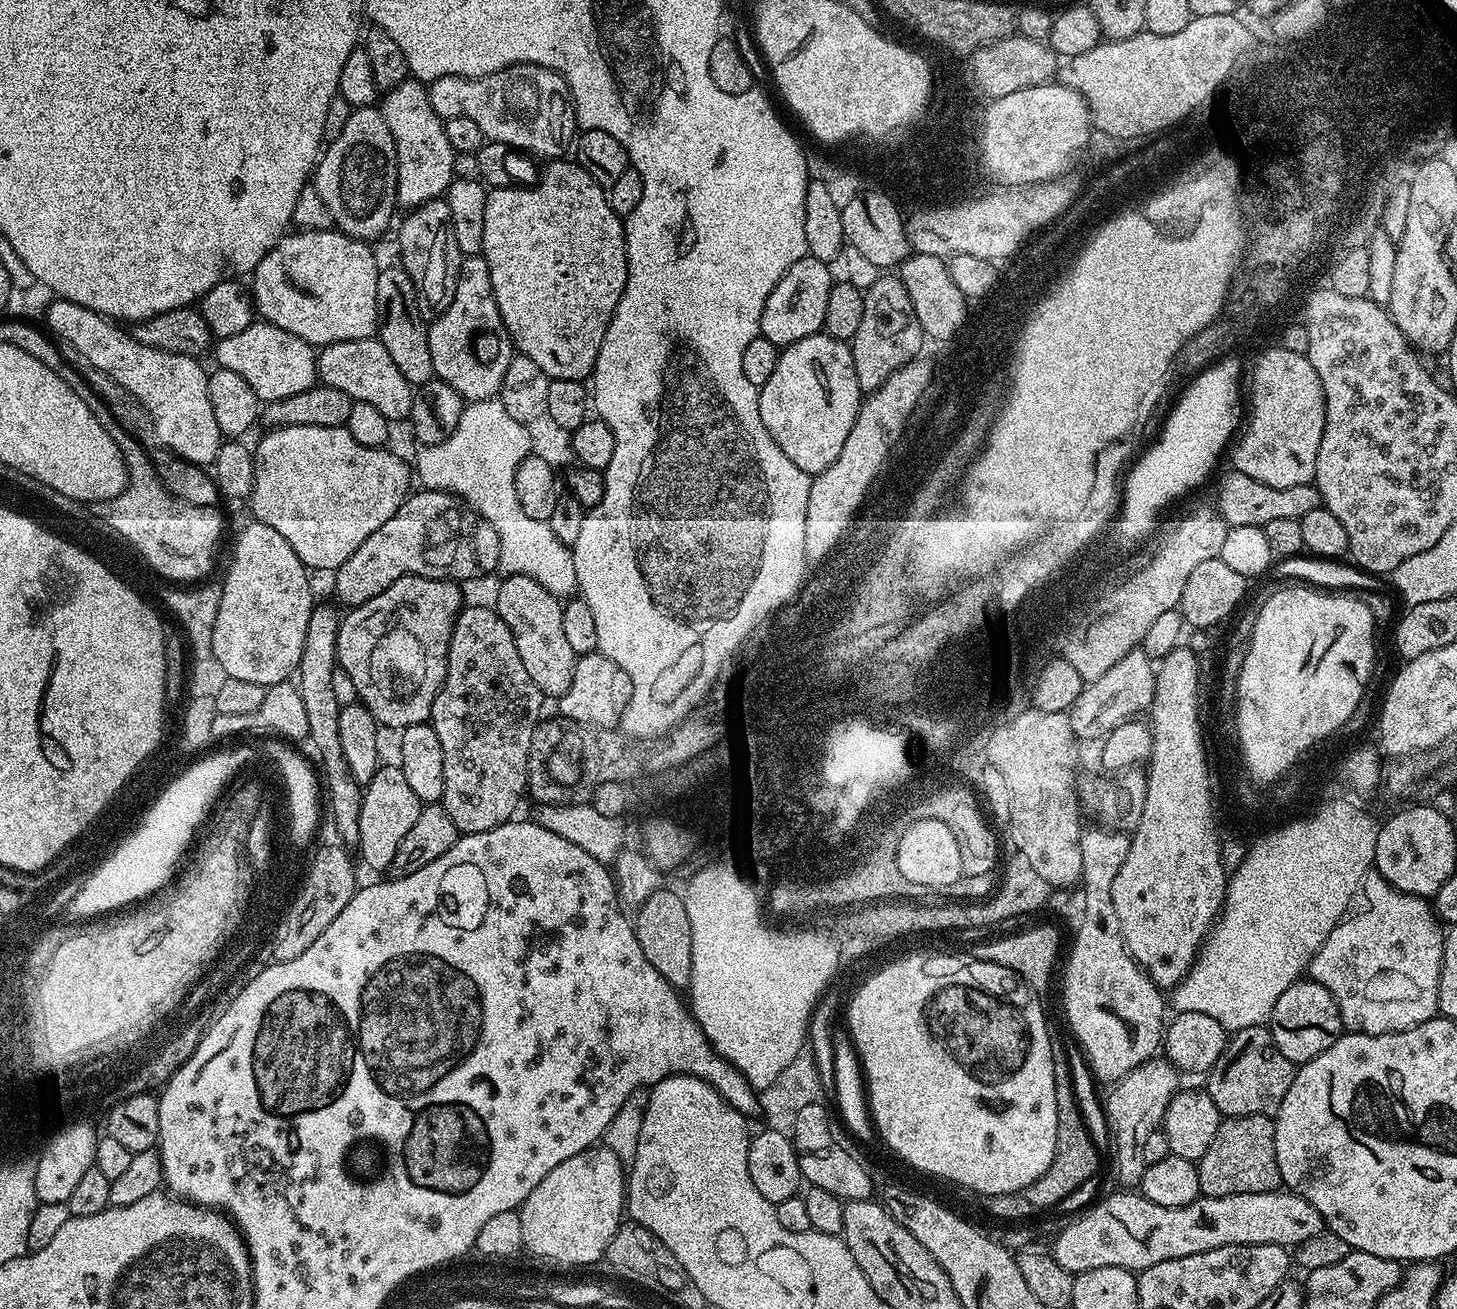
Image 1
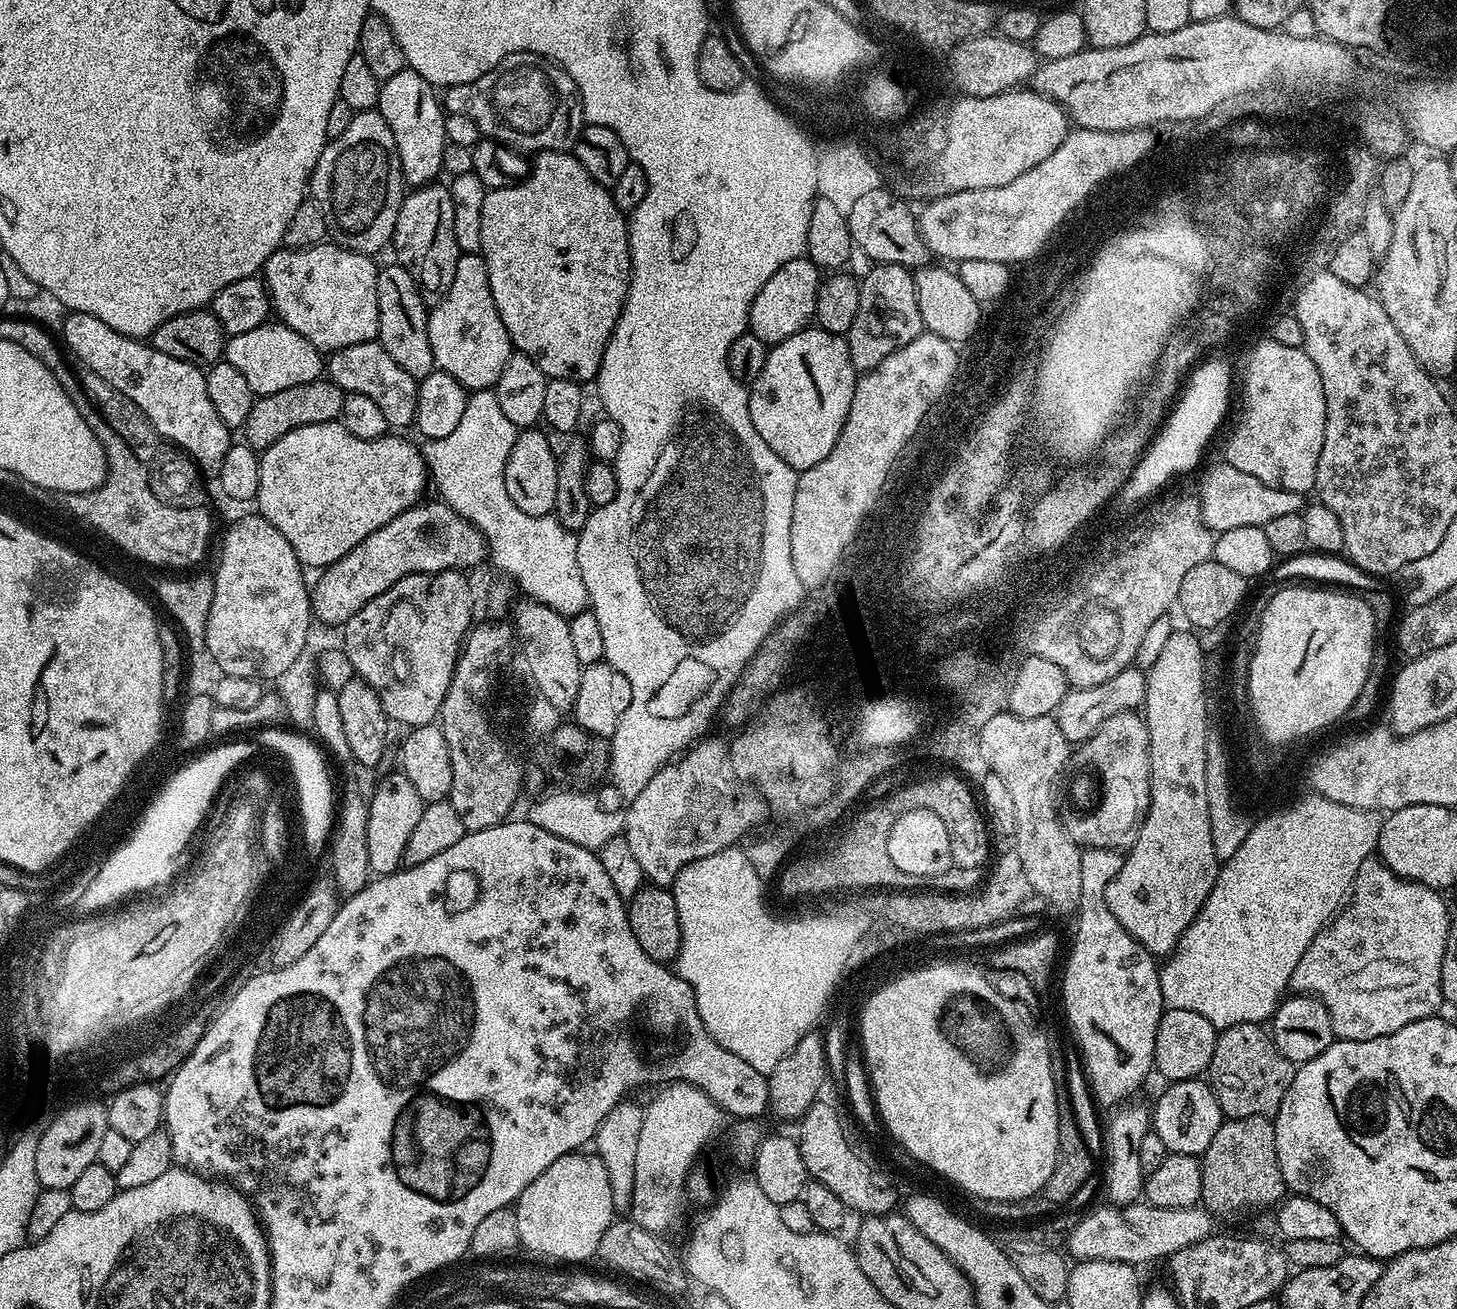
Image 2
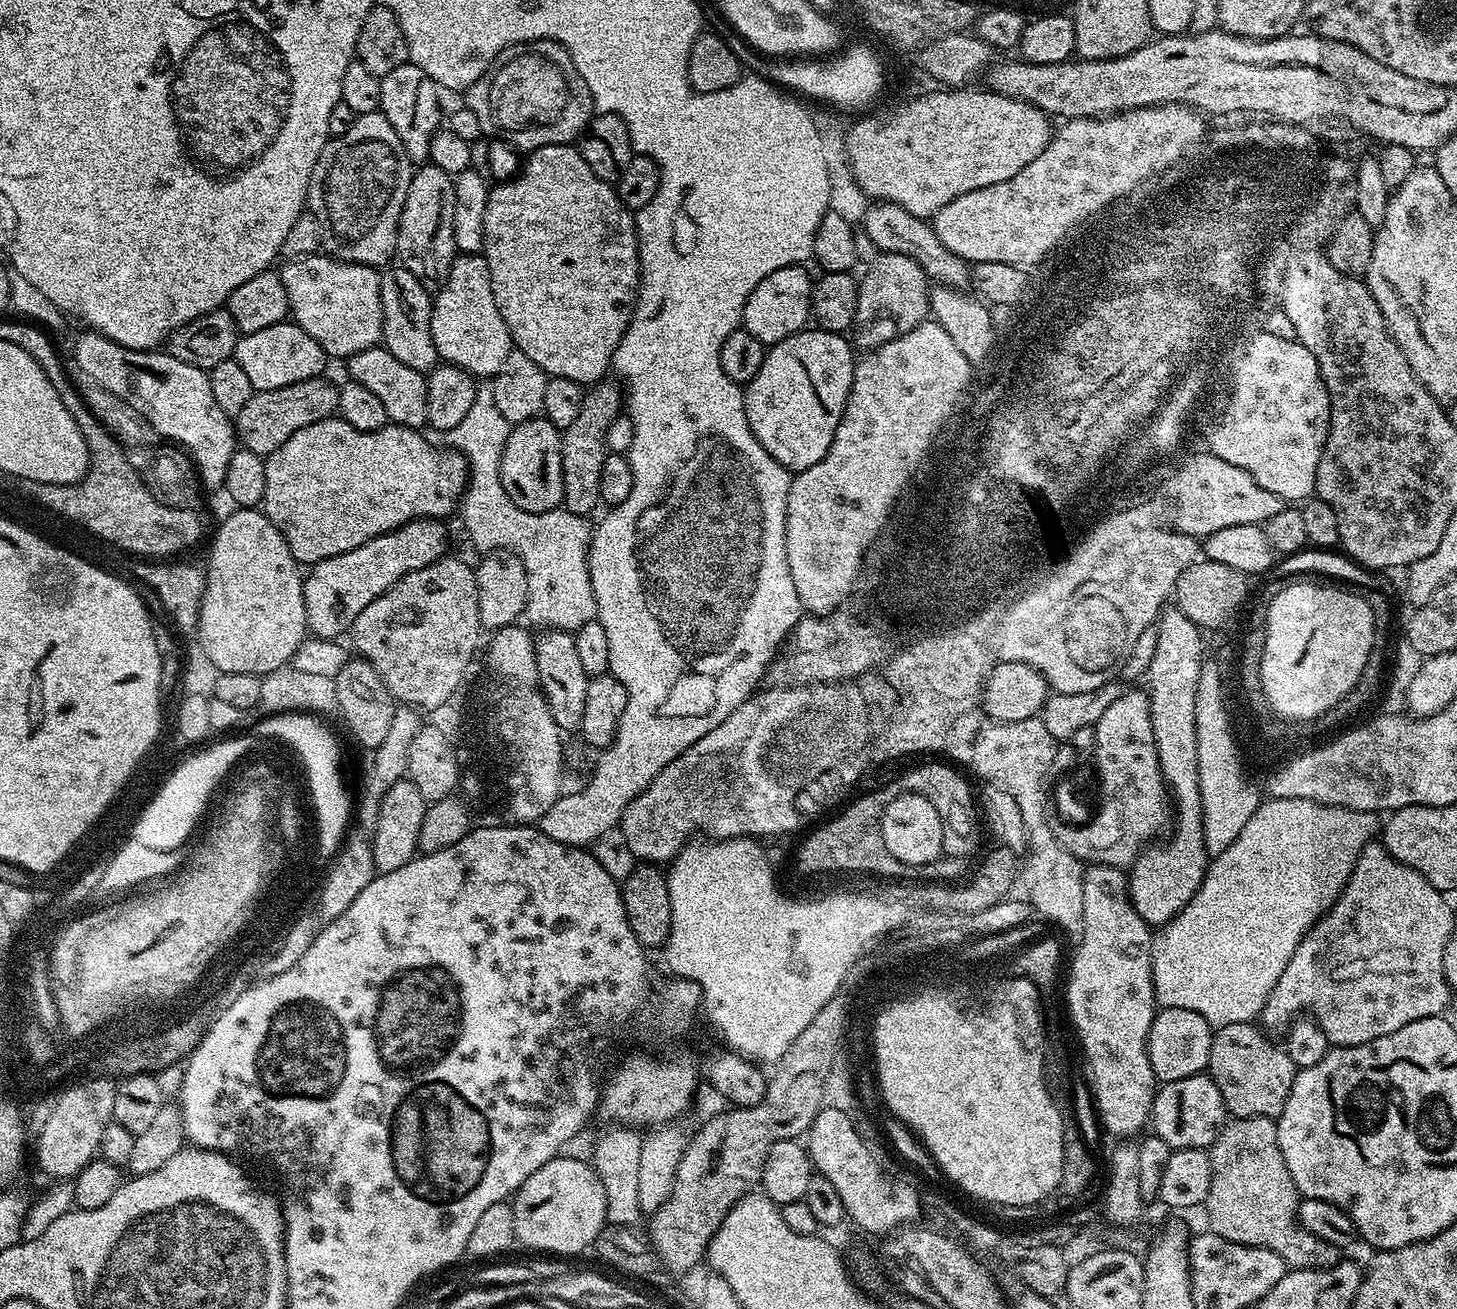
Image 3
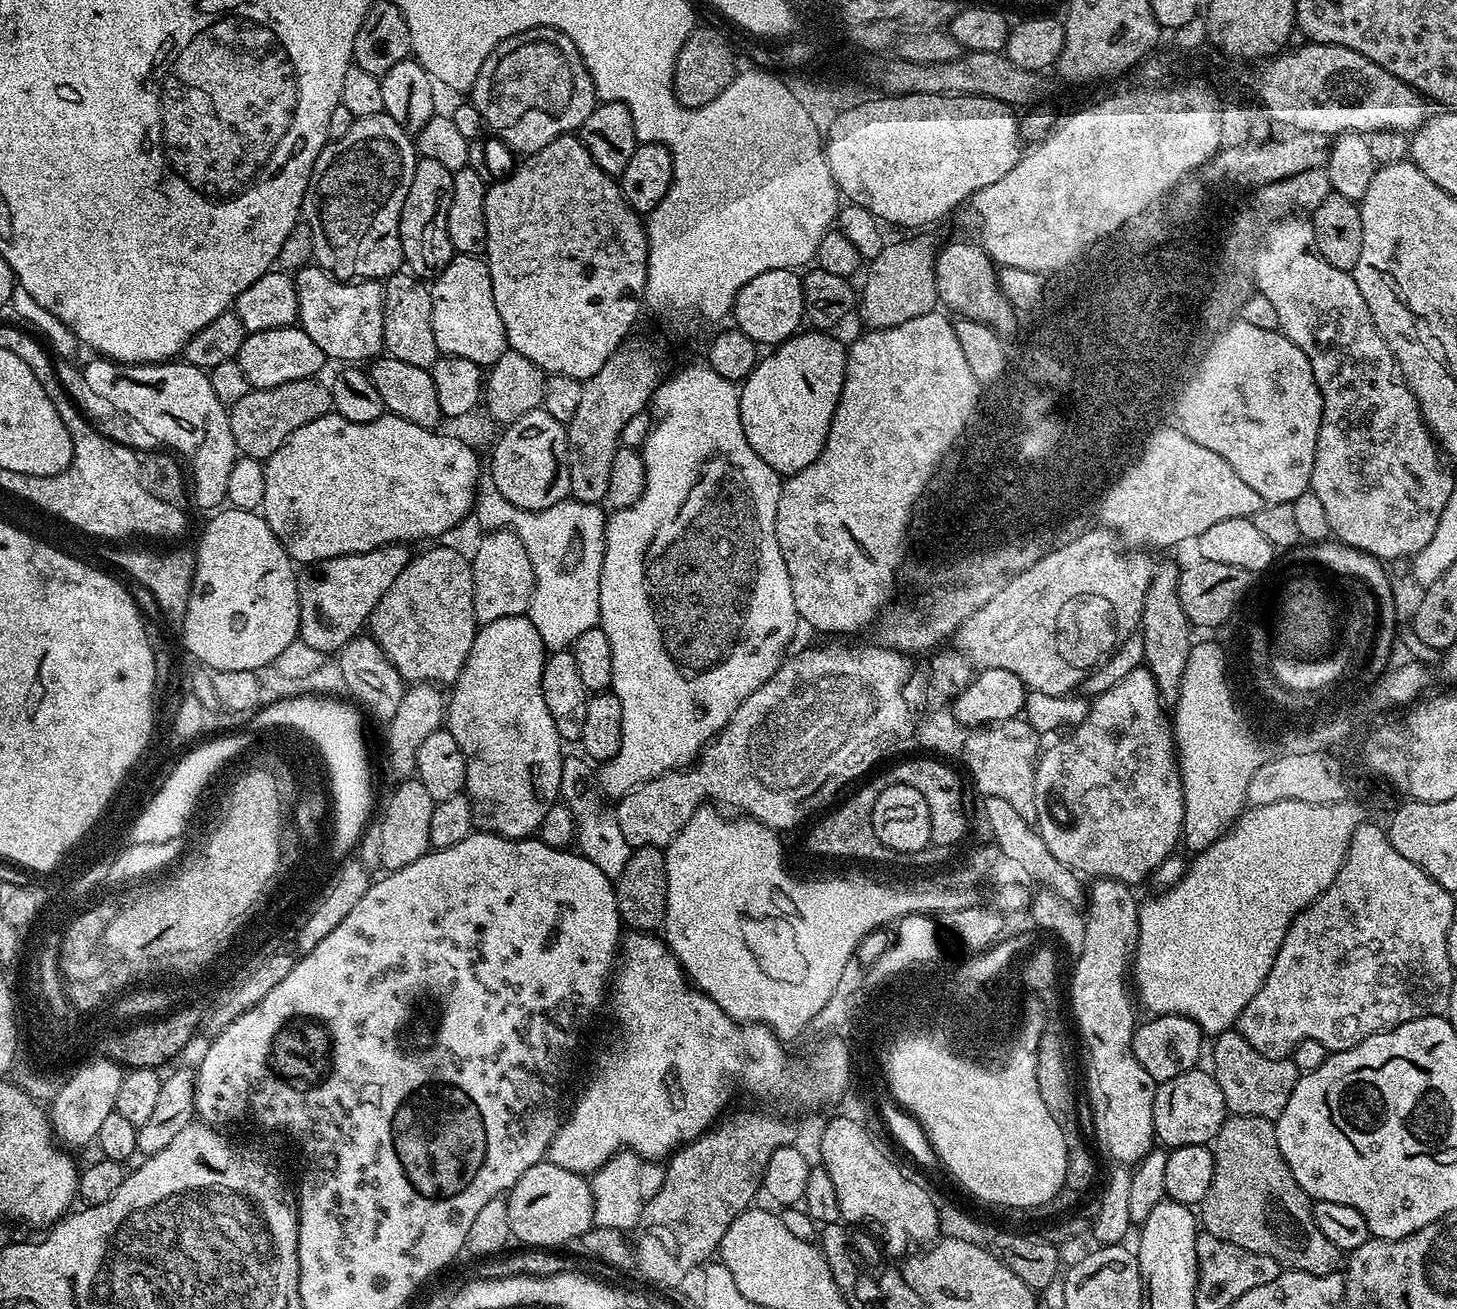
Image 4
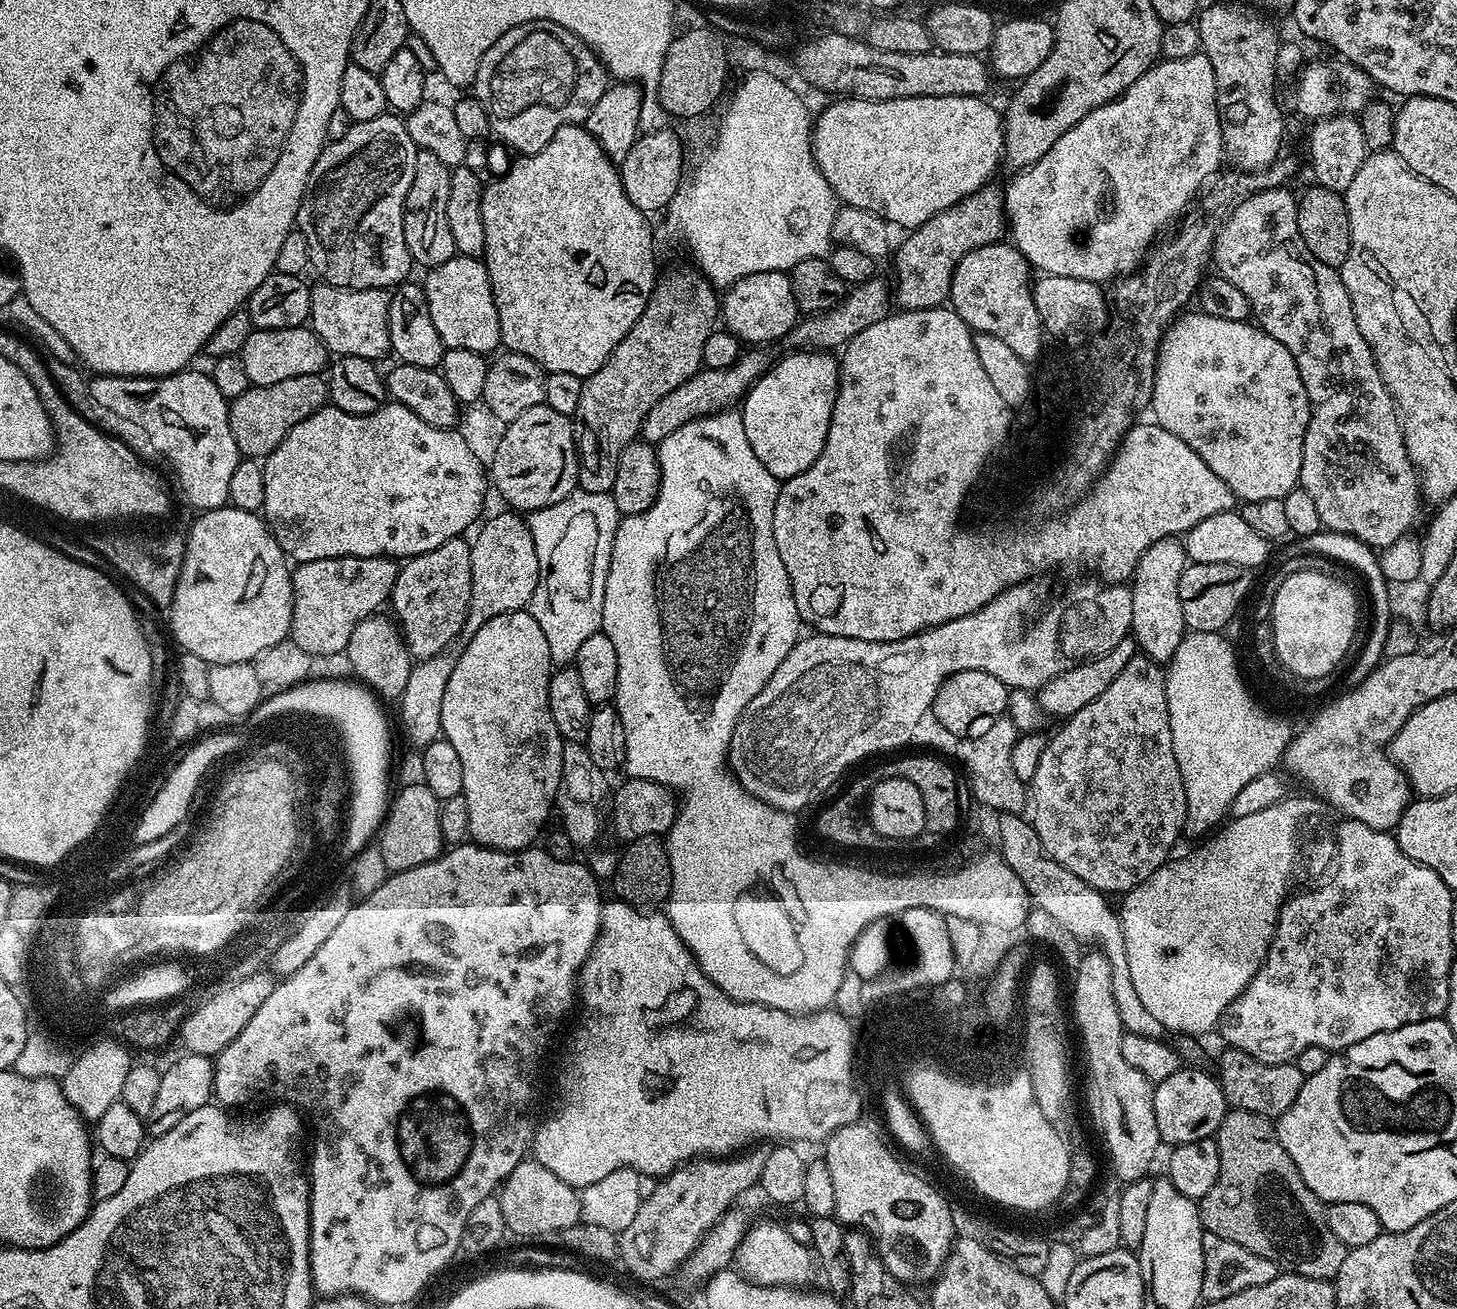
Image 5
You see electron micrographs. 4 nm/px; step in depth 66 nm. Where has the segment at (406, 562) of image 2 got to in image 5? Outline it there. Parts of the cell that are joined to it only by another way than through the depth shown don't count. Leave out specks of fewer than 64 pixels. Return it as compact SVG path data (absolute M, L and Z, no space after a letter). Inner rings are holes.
M386 556L374 558L326 558L305 564L297 563L292 568L292 630L290 638L302 650L312 656L320 654L338 654L347 649L350 634L354 634L354 626L358 622L367 620L369 616L379 613L380 608L389 603L392 587L396 581L398 571L397 561Z

